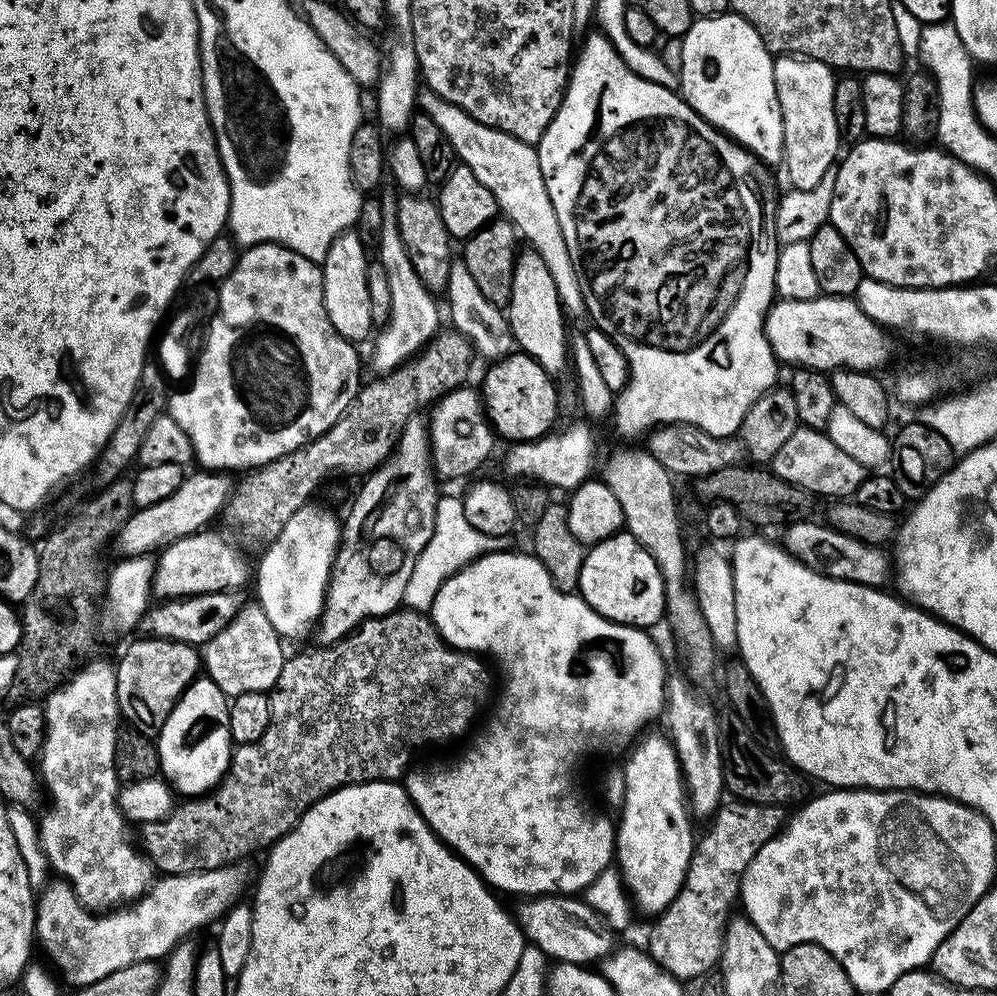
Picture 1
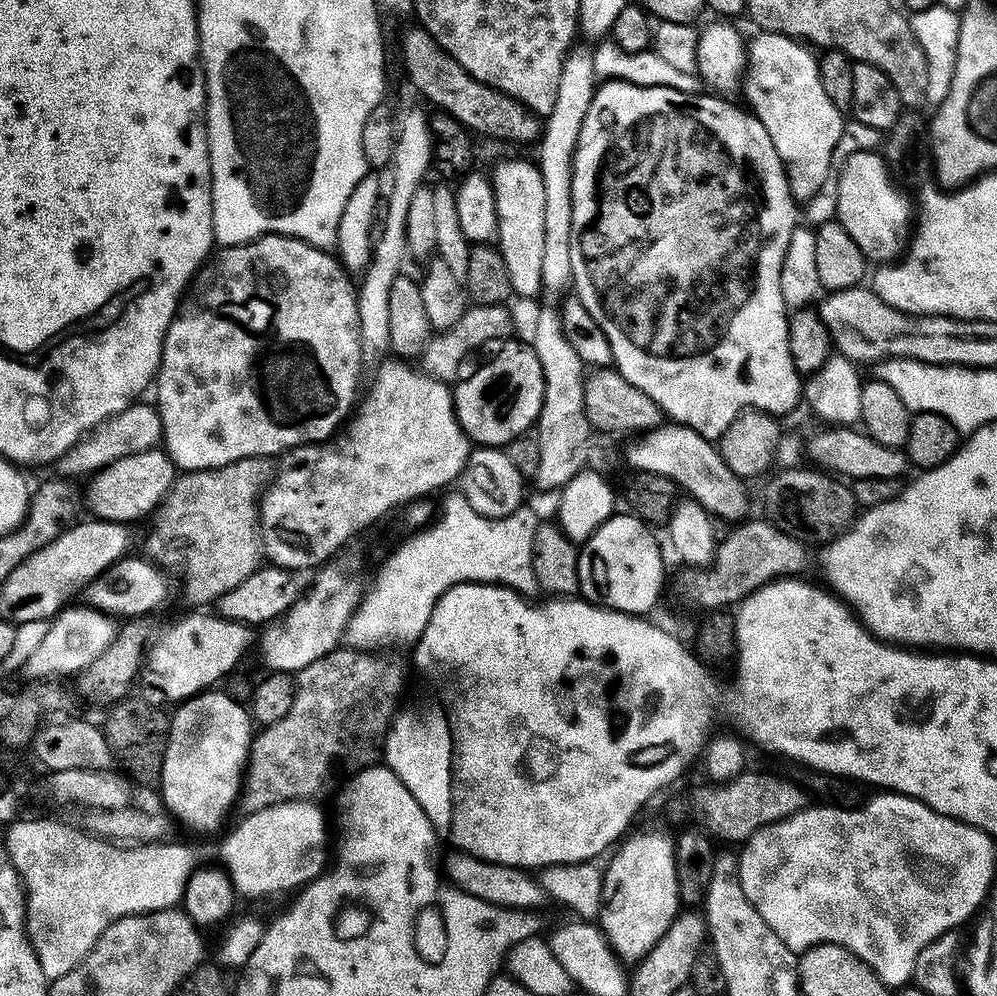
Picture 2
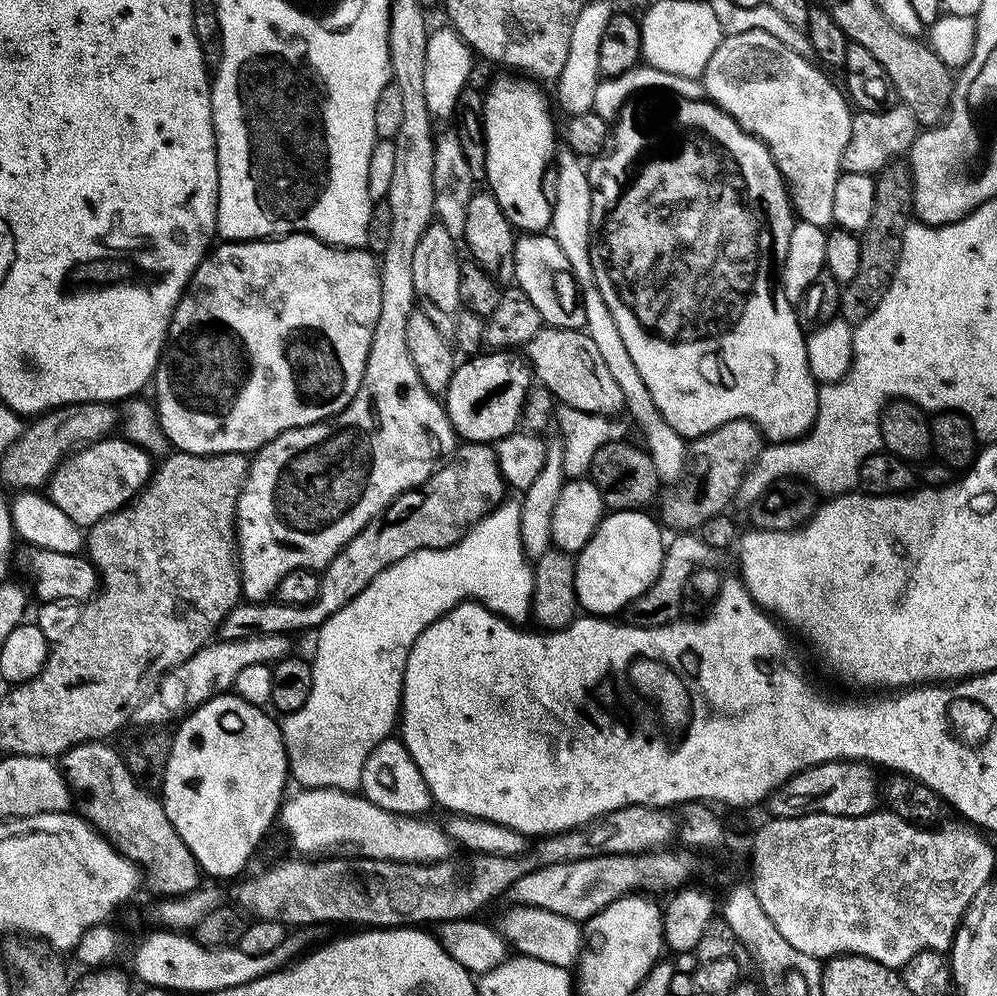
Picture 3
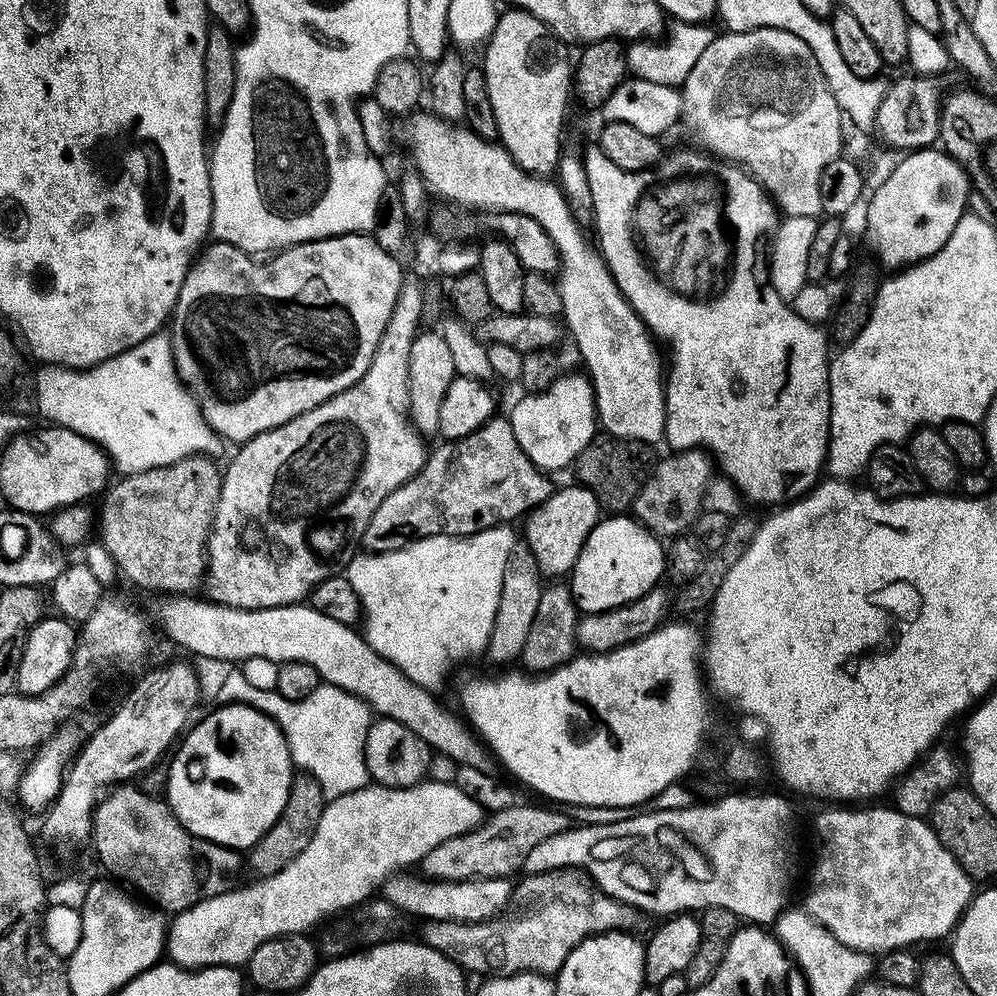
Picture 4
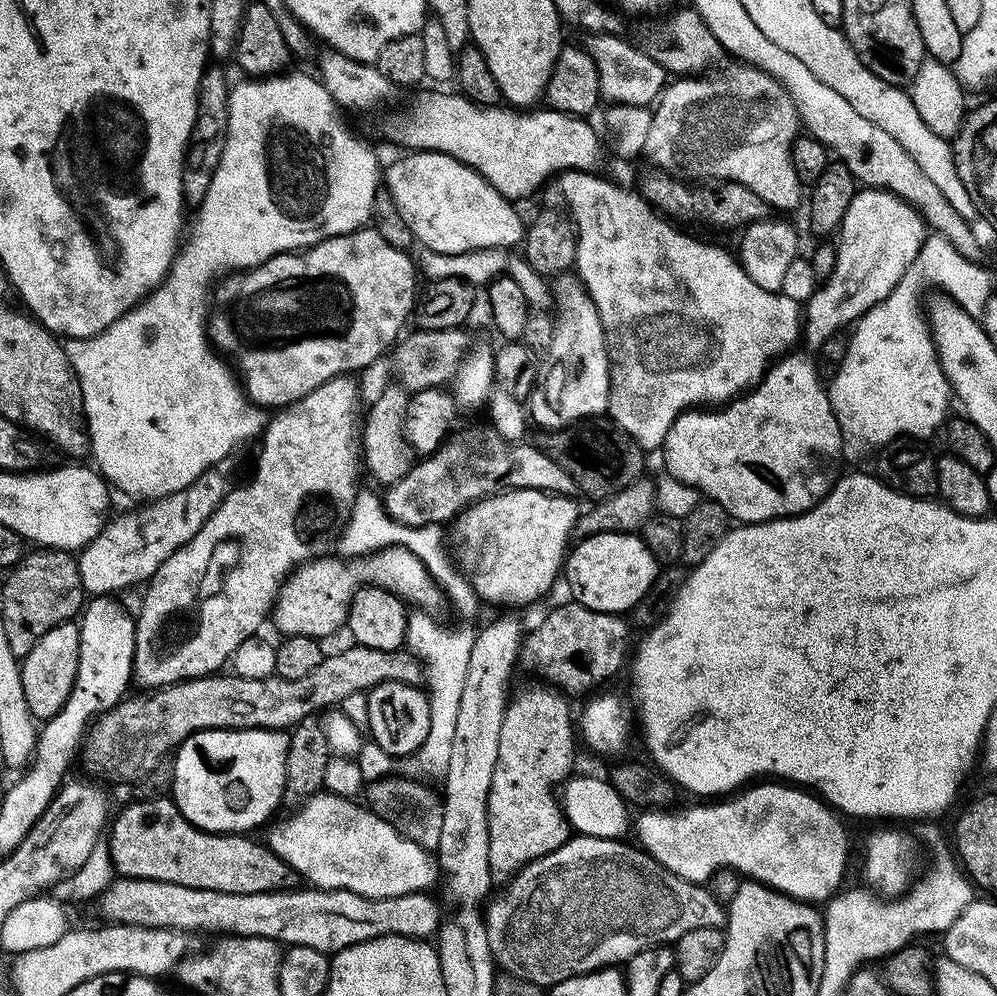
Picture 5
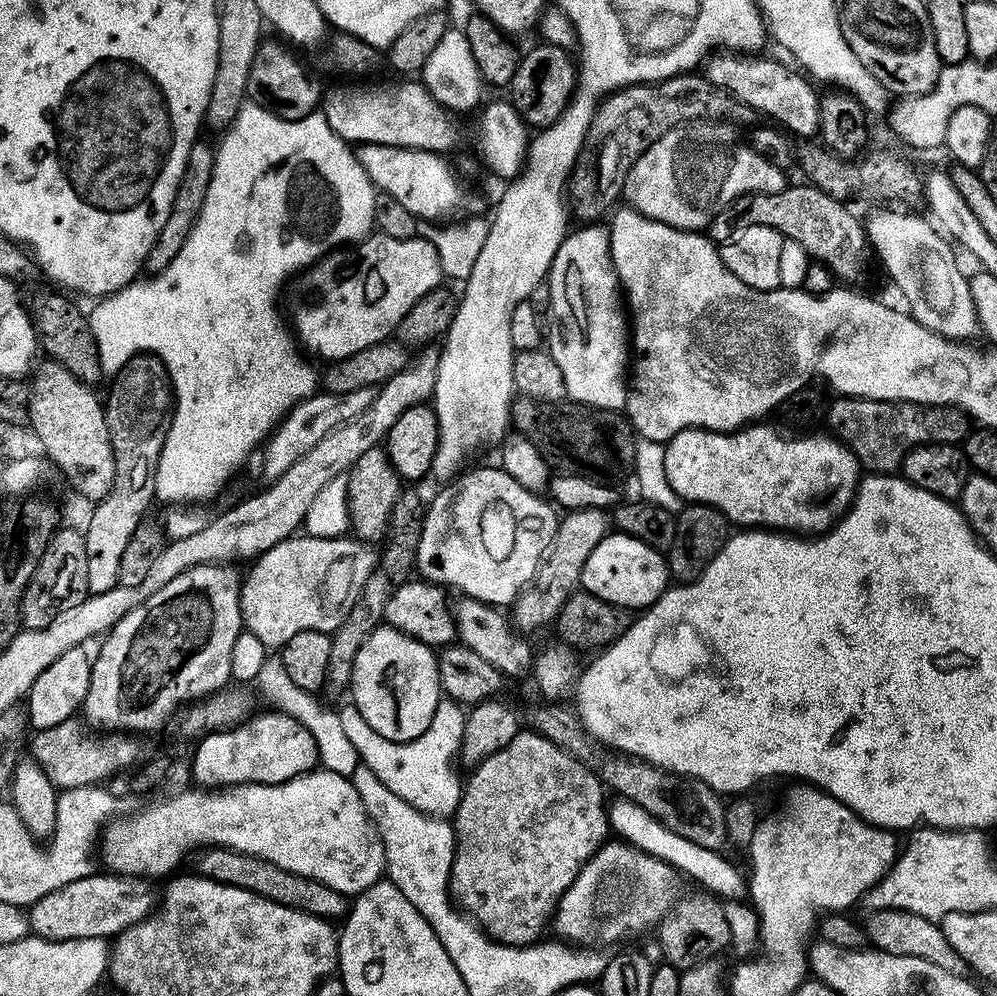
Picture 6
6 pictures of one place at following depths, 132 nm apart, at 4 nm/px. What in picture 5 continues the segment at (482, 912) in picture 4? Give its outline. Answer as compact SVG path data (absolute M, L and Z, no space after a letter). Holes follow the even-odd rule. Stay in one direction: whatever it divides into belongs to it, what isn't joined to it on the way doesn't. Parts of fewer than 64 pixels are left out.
M320 790L309 796L297 807L293 816L280 820L266 837L266 843L272 851L288 863L293 873L305 876L309 885L321 890L345 888L347 892L362 894L372 900L405 896L411 892L432 890L438 884L438 864L430 855L429 849L421 848L415 840L408 839L399 827L383 820L375 811L369 810L355 799L336 796L327 790Z

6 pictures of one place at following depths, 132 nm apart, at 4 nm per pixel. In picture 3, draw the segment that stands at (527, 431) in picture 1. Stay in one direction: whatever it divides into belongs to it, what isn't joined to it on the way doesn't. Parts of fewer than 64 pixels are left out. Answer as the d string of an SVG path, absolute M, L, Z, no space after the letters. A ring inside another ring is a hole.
M488 350L483 354L465 359L463 361L465 364L460 362L455 365L449 386L443 392L442 403L448 412L452 429L455 430L461 441L473 444L492 444L517 431L524 399L529 388L534 384L534 372L523 355L515 356L512 352L515 351Z

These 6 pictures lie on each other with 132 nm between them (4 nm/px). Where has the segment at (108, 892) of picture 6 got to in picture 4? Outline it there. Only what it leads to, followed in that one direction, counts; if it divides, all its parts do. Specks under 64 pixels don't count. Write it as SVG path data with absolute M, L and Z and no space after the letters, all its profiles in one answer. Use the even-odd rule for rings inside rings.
M582 880L579 884L568 884L568 892L564 892L564 900L560 900L560 904L552 904L552 912L540 912L540 916L524 916L524 920L520 920L520 924L499 924L496 918L490 920L480 920L477 924L464 924L460 920L430 920L423 926L424 936L422 936L423 943L429 944L434 950L438 950L454 964L460 965L465 973L477 972L480 978L491 978L493 976L513 976L514 974L522 974L523 972L538 972L541 974L555 974L559 972L560 967L566 962L566 958L570 954L570 950L576 944L580 944L583 940L580 938L580 932L572 932L572 924L568 924L568 920L572 920L572 908L576 908L576 920L580 920L580 904L588 904L588 900L592 900L592 894L596 888L591 892L584 892L584 888L580 885L584 882Z

